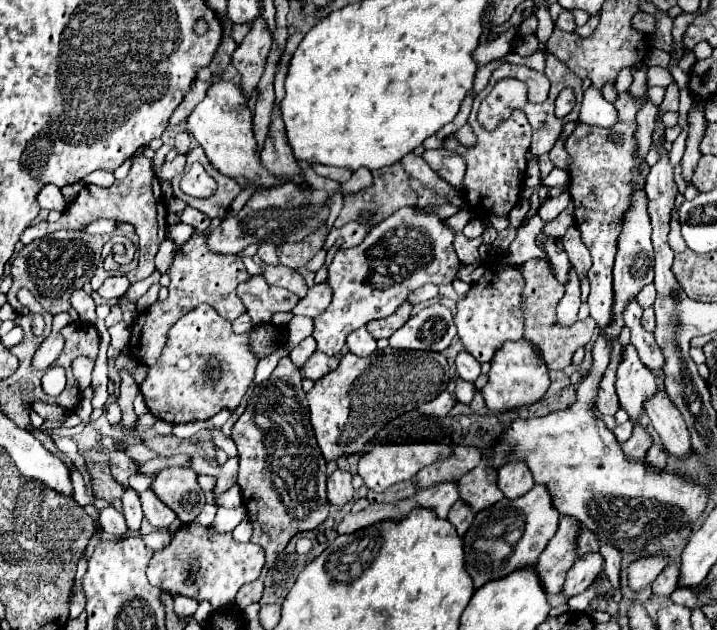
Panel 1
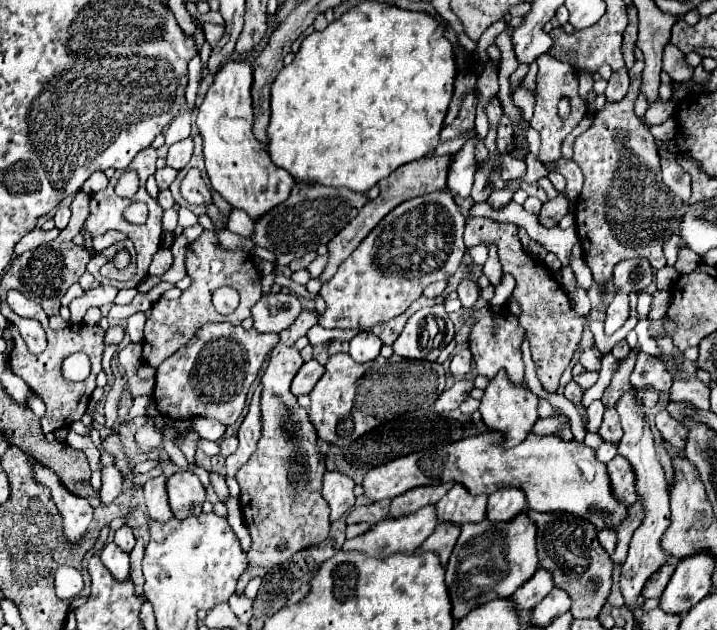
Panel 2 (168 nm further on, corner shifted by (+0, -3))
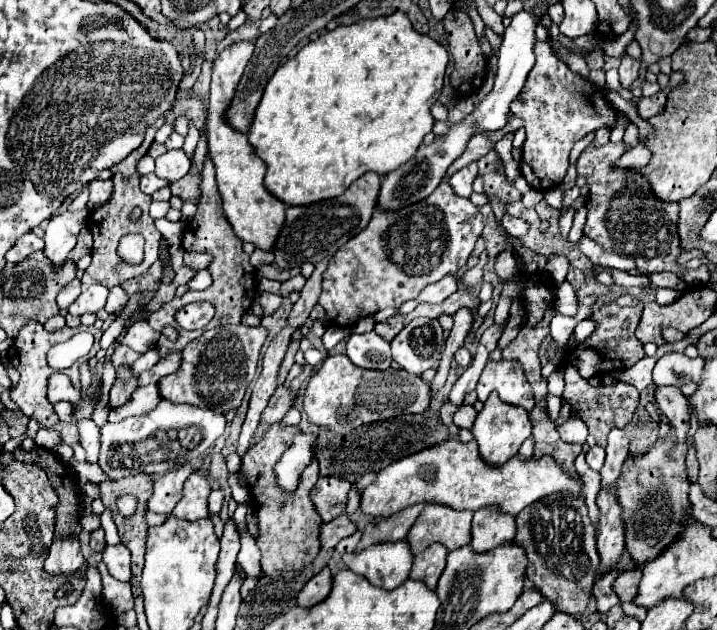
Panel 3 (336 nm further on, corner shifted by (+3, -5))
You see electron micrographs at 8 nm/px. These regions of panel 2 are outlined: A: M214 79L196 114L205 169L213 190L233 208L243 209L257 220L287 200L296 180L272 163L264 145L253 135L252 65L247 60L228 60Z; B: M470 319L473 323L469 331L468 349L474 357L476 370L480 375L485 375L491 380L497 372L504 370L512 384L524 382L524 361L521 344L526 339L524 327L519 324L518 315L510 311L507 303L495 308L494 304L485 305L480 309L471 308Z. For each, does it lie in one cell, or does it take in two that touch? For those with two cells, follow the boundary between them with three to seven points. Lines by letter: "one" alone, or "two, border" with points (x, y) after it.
A: one
B: one

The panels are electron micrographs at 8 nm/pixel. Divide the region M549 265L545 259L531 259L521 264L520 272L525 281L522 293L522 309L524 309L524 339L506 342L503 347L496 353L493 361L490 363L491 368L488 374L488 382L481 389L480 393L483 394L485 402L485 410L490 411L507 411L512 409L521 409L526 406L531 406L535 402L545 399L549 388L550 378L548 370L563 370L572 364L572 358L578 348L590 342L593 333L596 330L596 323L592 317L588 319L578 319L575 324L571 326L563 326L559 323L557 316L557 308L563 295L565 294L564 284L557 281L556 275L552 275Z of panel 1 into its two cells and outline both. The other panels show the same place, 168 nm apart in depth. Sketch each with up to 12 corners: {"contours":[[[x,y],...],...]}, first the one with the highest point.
{"contours":[[[545,259],[521,264],[524,339],[548,370],[572,364],[592,317],[559,323],[564,284]],[[506,342],[481,389],[485,410],[545,399],[548,368],[534,345]]]}

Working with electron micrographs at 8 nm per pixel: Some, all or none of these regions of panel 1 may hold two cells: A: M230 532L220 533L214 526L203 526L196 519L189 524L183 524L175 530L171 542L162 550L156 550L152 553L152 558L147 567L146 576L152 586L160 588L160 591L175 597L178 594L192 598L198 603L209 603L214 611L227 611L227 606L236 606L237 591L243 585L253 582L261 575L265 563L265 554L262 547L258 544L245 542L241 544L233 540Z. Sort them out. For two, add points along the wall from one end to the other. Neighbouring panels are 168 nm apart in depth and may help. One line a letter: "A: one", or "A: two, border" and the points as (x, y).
A: one

